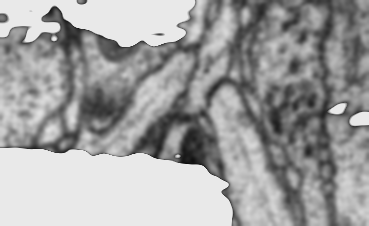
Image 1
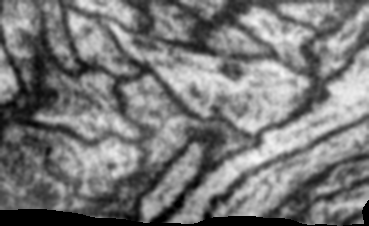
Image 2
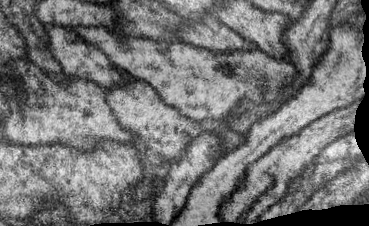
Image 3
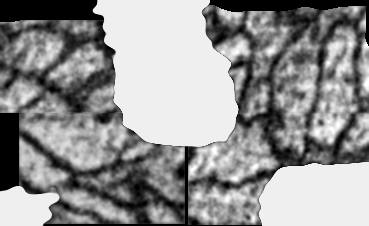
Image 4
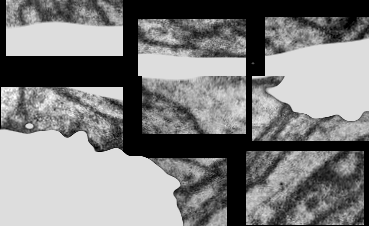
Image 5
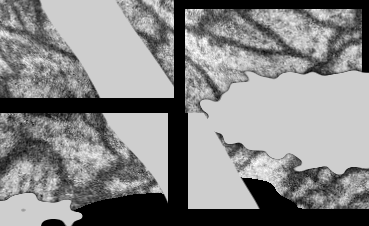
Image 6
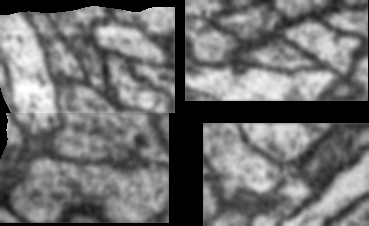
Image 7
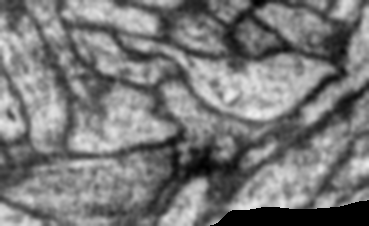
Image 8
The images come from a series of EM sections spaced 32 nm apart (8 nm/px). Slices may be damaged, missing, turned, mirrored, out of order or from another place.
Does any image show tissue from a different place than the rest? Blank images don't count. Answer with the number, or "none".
1

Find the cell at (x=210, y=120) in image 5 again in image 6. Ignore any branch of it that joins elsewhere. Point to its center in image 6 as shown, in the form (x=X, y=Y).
(x=237, y=74)

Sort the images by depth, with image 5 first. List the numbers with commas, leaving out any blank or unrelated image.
5, 6, 7, 3, 2, 4, 8

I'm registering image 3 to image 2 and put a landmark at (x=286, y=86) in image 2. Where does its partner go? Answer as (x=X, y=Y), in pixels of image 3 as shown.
(x=278, y=78)

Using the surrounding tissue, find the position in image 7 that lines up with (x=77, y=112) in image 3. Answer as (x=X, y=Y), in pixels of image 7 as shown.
(x=131, y=137)

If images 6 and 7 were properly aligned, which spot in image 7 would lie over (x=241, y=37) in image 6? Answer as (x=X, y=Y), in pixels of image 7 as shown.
(x=266, y=56)

